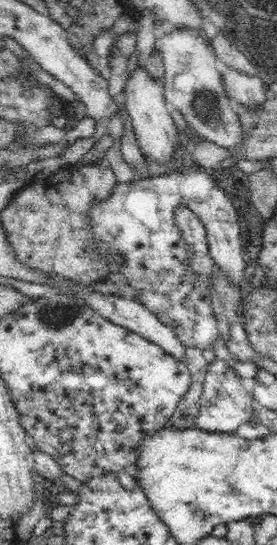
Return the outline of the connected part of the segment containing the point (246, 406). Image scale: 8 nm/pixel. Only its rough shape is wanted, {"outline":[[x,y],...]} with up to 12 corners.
{"outline":[[213,361],[196,426],[235,433],[256,412],[235,371]]}

